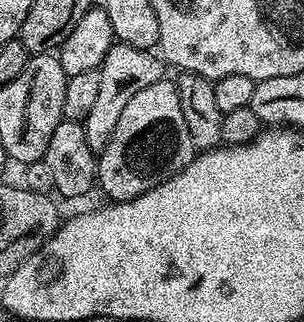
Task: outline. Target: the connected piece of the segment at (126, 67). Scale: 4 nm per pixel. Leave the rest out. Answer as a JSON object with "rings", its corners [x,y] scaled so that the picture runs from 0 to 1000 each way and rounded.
{"rings":[[[388,134],[359,146],[359,171],[345,171],[345,183],[322,208],[332,273],[322,276],[319,323],[293,342],[293,357],[266,382],[280,407],[280,432],[299,463],[332,469],[345,444],[359,444],[359,419],[372,419],[372,394],[385,394],[385,379],[398,373],[398,345],[411,345],[424,307],[477,283],[490,258],[539,248],[536,214],[543,217],[539,193],[500,155],[454,152]]]}

